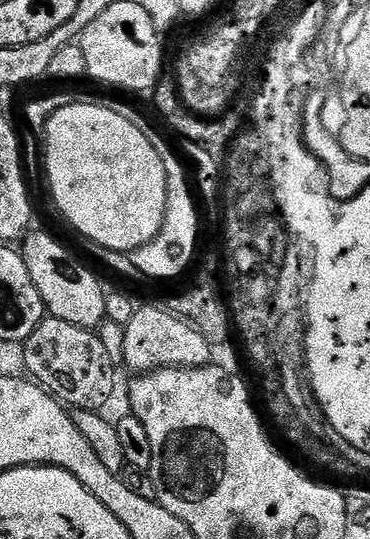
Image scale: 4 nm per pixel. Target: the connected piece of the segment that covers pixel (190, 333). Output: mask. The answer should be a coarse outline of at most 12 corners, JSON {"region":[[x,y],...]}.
{"region":[[163,305],[124,325],[132,372],[206,366],[213,347]]}

